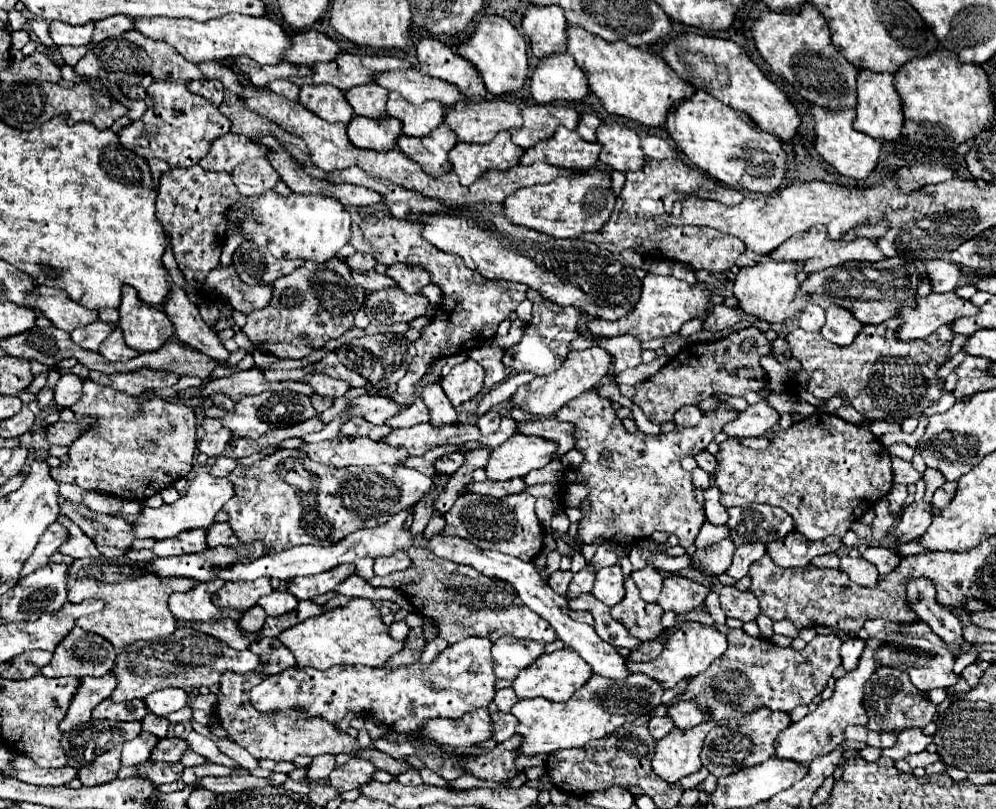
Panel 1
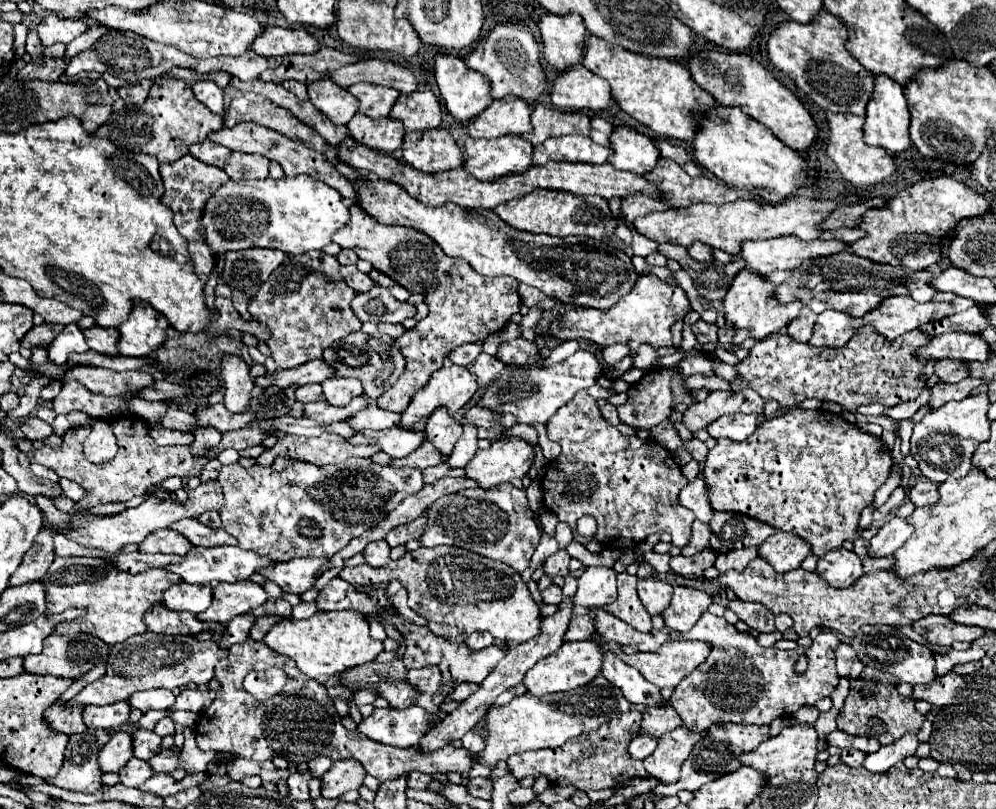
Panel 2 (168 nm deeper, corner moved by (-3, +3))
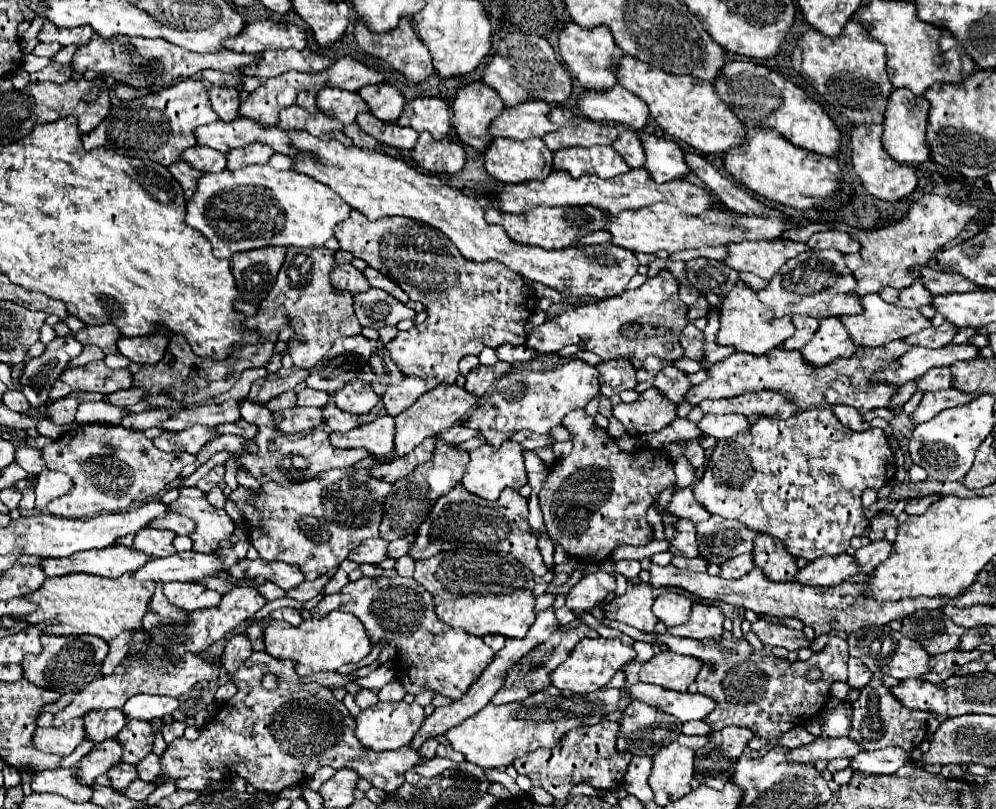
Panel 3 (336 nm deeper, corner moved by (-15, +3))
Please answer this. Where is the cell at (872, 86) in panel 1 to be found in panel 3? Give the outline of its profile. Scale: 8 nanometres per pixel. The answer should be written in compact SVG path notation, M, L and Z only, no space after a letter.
M894 88L888 98L888 108L884 112L884 134L882 134L882 146L884 150L902 164L918 166L928 156L928 142L926 142L926 118L928 118L930 104L924 96L916 96L906 88Z

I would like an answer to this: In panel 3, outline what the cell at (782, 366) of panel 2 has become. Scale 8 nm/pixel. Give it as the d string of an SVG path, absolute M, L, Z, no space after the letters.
M896 340L890 344L884 344L880 348L858 348L850 358L838 358L826 366L812 366L806 362L800 354L800 350L784 350L784 348L772 348L766 354L754 356L748 352L736 352L734 356L716 362L708 368L708 380L692 386L686 394L686 400L692 404L700 404L706 398L734 398L748 392L778 392L786 396L790 402L794 402L800 410L808 408L824 408L830 404L846 404L856 408L860 414L878 408L878 406L890 406L892 398L898 392L898 386L892 384L878 384L872 386L872 374L878 370L884 370L890 362L896 362L904 352L912 350L914 346L906 340Z

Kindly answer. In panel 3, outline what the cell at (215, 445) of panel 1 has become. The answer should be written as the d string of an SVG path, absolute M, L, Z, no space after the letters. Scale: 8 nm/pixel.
M196 426L186 428L182 432L164 432L160 438L154 438L156 448L172 452L172 450L184 450L190 454L198 454L204 444L218 438L220 432L210 426Z

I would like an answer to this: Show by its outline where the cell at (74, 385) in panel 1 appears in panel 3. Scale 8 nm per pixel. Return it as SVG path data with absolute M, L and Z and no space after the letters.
M74 392L62 400L56 400L48 406L48 416L56 422L56 424L68 424L68 422L74 422L74 416L76 416L76 410L78 406L82 404L82 392Z

